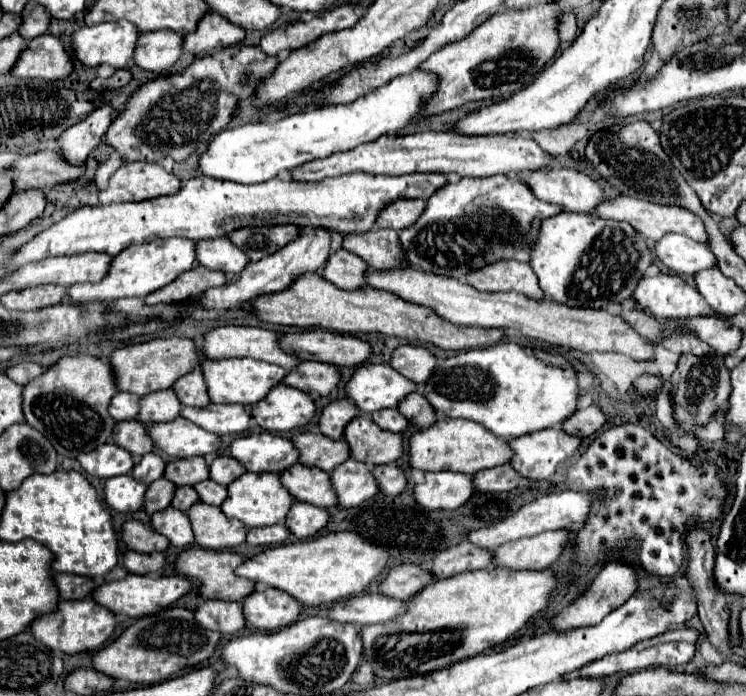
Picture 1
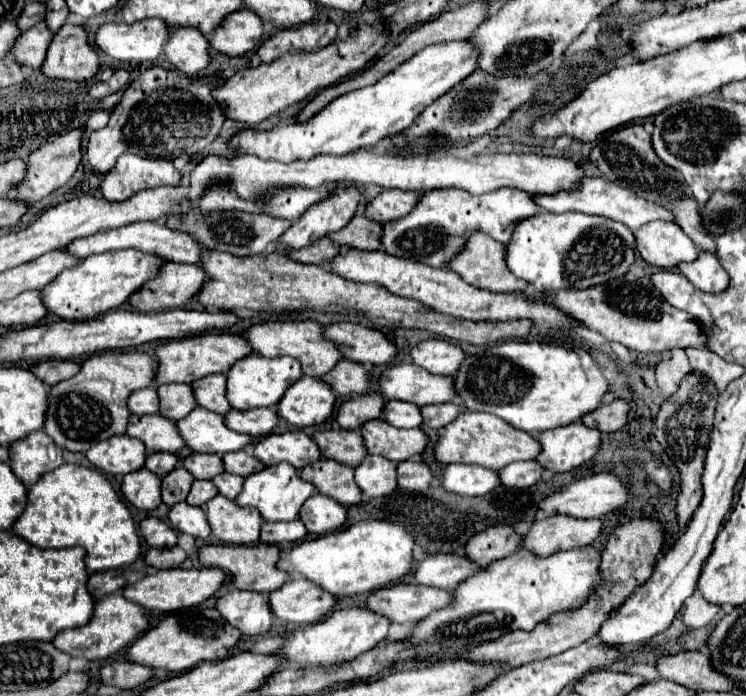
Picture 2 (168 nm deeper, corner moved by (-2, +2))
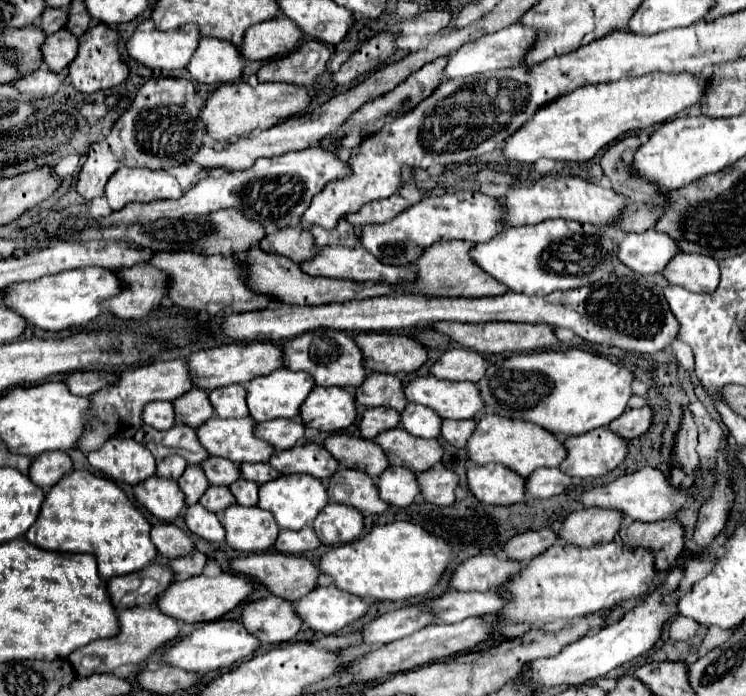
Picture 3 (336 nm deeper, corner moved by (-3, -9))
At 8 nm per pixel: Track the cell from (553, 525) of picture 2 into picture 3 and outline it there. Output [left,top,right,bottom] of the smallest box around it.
[558,507,624,547]

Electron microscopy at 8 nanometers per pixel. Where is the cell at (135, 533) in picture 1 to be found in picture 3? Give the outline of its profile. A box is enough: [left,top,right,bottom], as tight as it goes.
[150,523,194,559]

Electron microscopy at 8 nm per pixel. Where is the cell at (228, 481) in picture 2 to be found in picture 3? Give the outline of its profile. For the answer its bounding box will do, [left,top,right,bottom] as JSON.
[230,479,258,505]

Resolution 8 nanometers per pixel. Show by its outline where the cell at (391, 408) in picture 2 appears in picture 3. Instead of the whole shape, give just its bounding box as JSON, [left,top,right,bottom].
[402,403,442,439]

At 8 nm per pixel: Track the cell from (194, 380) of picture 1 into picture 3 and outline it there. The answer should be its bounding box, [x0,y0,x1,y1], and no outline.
[210,385,248,417]

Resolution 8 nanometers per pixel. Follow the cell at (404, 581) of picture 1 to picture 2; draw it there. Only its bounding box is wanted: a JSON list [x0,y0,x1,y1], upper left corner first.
[413,554,479,592]

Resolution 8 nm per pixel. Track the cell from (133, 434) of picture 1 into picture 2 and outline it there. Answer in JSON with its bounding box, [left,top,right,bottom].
[127,414,183,452]

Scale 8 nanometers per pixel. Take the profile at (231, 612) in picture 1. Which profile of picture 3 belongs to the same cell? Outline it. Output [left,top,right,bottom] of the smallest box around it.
[242,595,302,645]

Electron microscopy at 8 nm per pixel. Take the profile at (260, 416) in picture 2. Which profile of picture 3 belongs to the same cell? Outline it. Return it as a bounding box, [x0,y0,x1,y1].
[256,417,306,449]

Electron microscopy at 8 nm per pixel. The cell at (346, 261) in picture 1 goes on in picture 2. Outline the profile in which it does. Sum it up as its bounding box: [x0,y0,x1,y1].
[287,238,341,264]

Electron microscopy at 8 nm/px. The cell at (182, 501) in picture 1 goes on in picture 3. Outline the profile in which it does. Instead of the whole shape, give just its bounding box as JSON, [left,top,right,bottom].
[200,485,236,513]

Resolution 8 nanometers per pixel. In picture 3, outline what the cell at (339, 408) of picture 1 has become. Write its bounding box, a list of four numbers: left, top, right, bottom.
[360,407,400,439]

